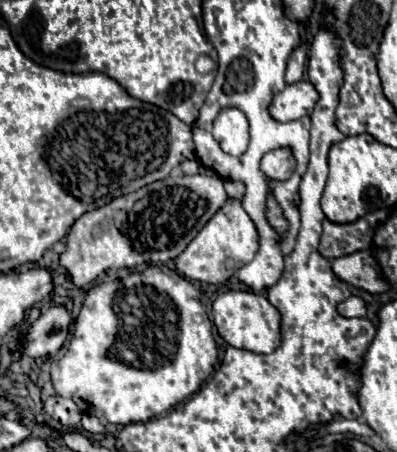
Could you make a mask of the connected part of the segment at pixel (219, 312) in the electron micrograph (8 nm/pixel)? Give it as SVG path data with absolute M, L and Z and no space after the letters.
M229 290L213 302L213 322L217 326L217 332L221 338L235 346L249 352L259 354L271 354L281 344L281 316L275 306L269 304L269 300L255 292L241 292L241 290Z

